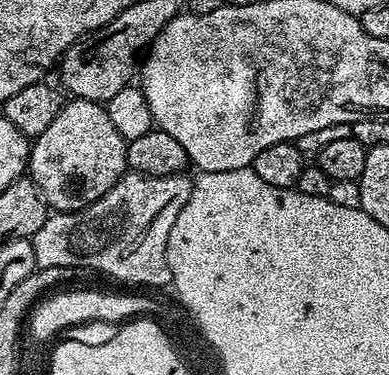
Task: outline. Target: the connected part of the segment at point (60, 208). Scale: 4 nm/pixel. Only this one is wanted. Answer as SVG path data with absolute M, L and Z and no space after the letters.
M72 98L69 101L69 104L67 101L61 107L58 118L54 118L54 122L50 122L50 126L46 126L46 130L42 130L42 134L30 144L27 171L53 213L81 212L86 206L98 202L102 194L106 194L122 179L128 168L127 143L122 134L114 130L107 107L95 100Z

